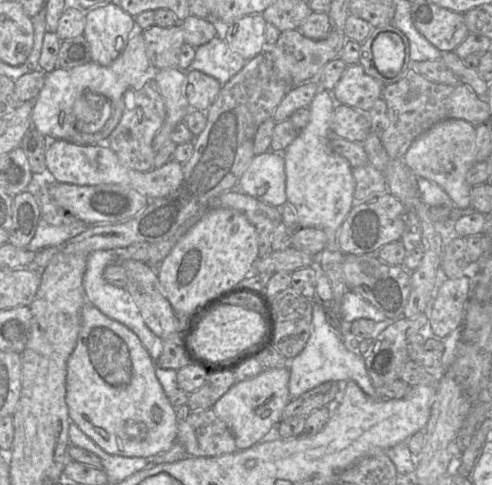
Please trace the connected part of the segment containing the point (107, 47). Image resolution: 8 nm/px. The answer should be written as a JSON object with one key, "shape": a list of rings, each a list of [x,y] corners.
{"shape":[[[117,2],[86,10],[83,36],[90,45],[91,61],[101,66],[111,65],[136,30],[135,17],[125,12]]]}

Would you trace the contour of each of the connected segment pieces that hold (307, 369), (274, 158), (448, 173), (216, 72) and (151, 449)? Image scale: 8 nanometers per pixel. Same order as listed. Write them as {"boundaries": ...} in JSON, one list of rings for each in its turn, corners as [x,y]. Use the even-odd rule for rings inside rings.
{"boundaries":[[[[313,301],[312,315],[310,337],[304,349],[287,365],[289,369],[288,390],[290,400],[298,398],[320,384],[329,381],[345,383],[349,380],[354,381],[366,395],[379,399],[380,397],[368,376],[364,357],[350,352],[341,338],[335,334],[333,327],[327,321],[325,304]]],[[[269,150],[255,155],[237,189],[275,207],[287,203],[283,153]]],[[[462,119],[442,120],[418,136],[403,157],[417,176],[438,184],[450,197],[453,206],[472,208],[471,187],[466,175],[476,162],[476,126]]],[[[221,35],[196,48],[190,69],[198,70],[219,81],[221,85],[232,79],[247,63],[232,51]]],[[[92,304],[83,308],[76,346],[67,360],[65,400],[70,422],[73,421],[108,454],[151,459],[170,450],[177,441],[175,410],[156,377],[148,351],[132,330],[109,318]]]]}

